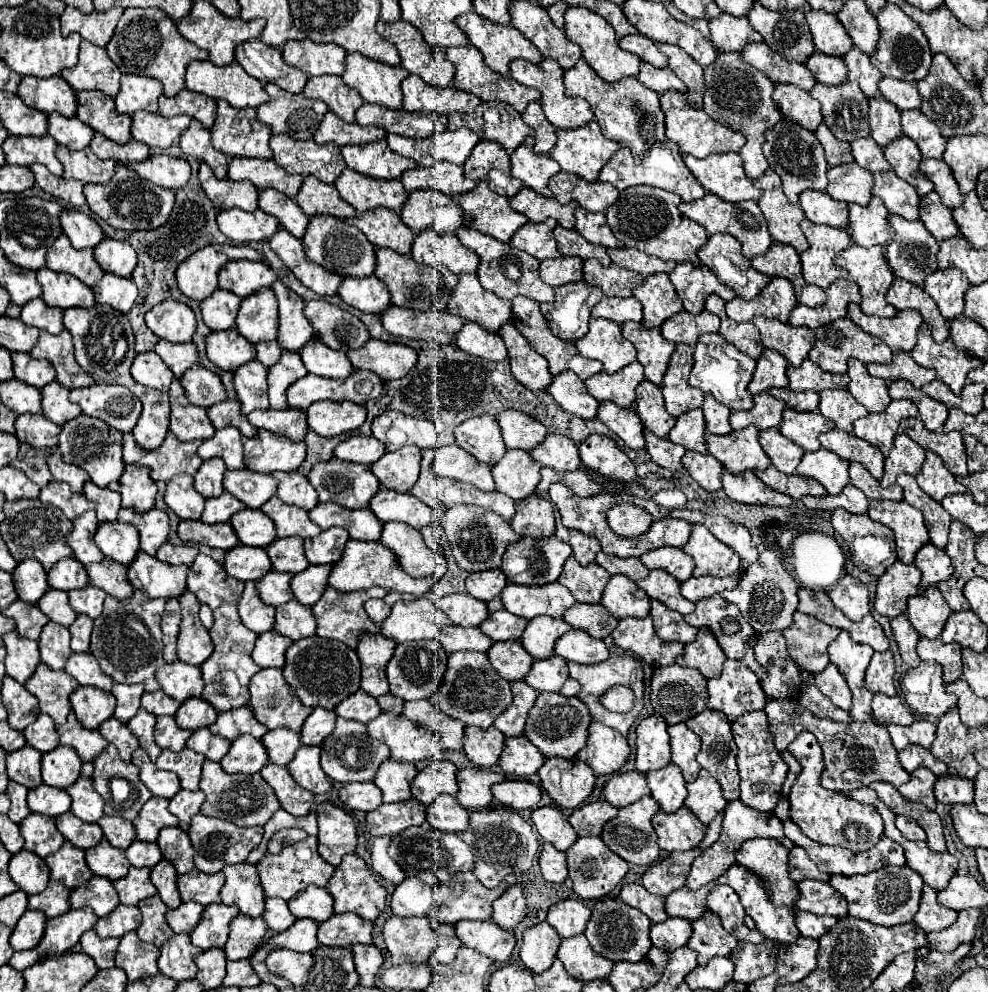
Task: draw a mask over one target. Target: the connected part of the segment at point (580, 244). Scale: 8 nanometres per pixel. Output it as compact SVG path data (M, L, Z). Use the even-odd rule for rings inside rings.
M555 226L553 234L555 234L557 250L561 252L561 256L579 256L583 260L595 258L603 266L609 266L611 264L611 260L607 256L607 248L603 248L601 244L587 242L577 230L567 230L563 226Z

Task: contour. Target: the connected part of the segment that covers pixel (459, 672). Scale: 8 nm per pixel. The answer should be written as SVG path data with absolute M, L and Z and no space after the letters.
M455 652L449 656L445 678L433 692L431 702L447 716L459 718L463 724L485 730L511 704L511 688L509 682L503 680L489 664L485 652Z

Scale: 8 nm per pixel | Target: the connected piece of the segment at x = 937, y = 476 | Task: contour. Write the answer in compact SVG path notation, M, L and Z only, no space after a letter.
M927 450L925 464L915 478L919 488L937 502L941 502L949 494L967 492L967 488L955 480L955 476L943 466L943 460L931 450Z

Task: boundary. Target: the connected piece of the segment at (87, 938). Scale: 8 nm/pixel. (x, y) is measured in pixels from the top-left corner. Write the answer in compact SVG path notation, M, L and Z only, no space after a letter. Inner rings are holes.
M93 930L85 932L81 936L83 952L89 954L99 968L111 968L115 966L115 952L117 952L119 938L99 938Z

